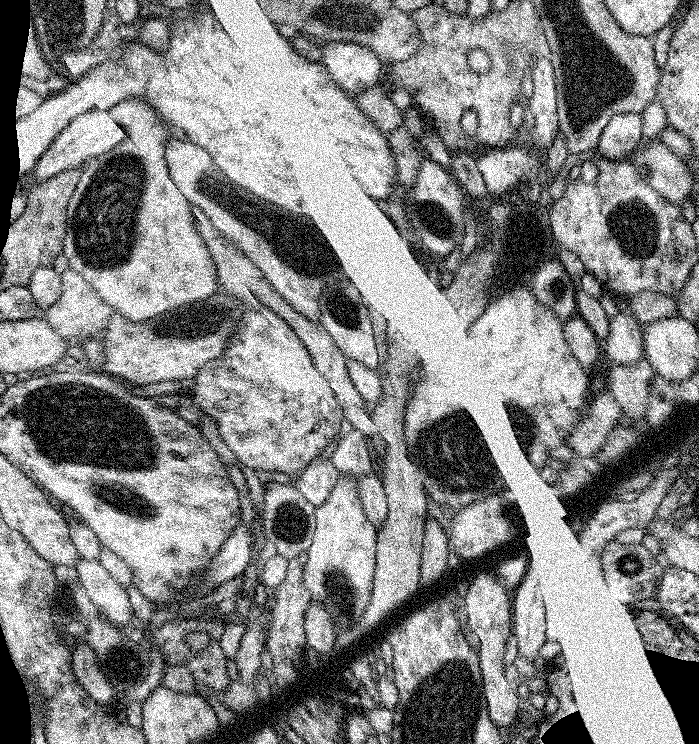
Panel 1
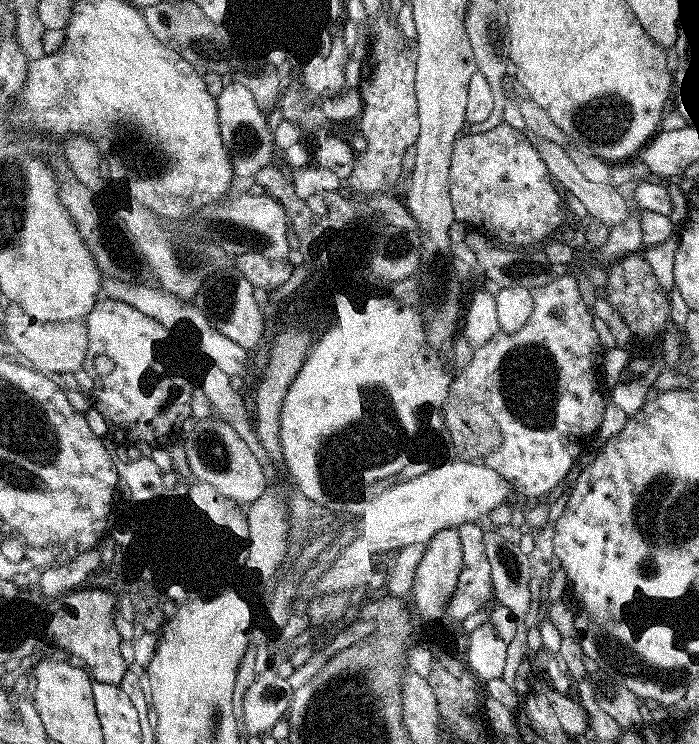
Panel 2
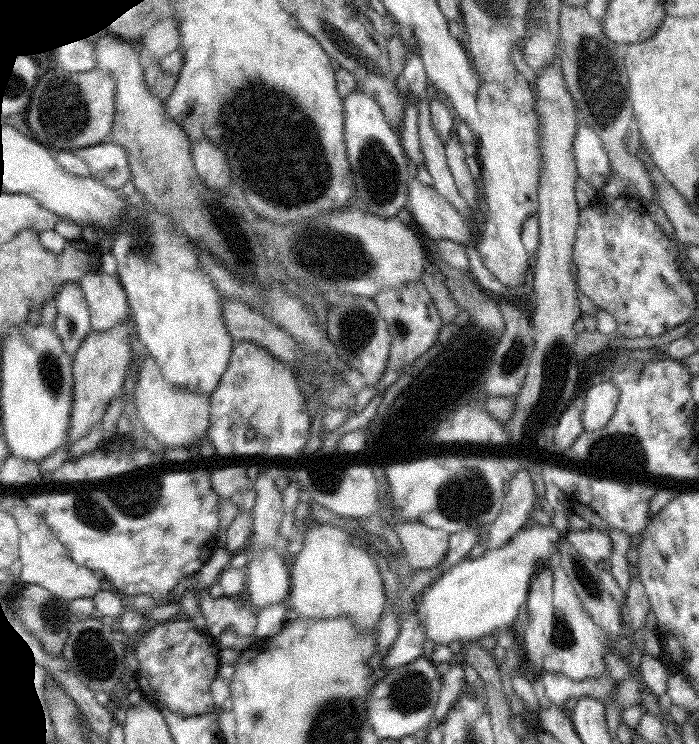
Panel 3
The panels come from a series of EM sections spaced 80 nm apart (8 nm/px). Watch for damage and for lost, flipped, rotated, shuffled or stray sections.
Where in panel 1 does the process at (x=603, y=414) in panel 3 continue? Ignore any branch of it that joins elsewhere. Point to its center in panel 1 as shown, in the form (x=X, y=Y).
(x=669, y=351)

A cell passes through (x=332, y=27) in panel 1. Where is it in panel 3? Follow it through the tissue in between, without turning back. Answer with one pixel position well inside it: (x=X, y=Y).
(x=343, y=31)

